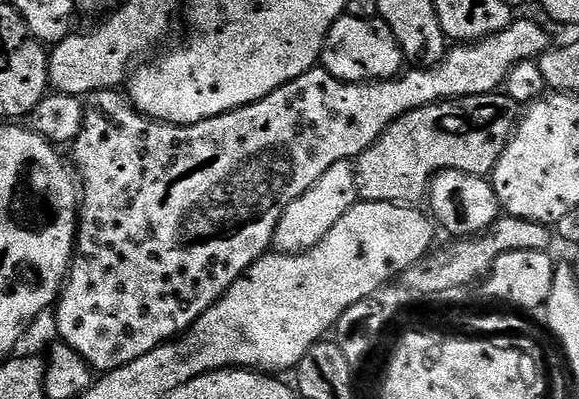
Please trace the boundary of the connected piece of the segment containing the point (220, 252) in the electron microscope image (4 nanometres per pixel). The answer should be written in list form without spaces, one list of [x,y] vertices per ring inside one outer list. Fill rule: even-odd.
[[[515,19],[503,31],[483,37],[472,43],[457,43],[446,52],[438,65],[432,67],[413,67],[396,77],[383,81],[340,81],[335,79],[323,67],[309,69],[299,79],[291,79],[283,87],[271,91],[263,99],[250,105],[244,105],[211,119],[203,119],[194,125],[169,125],[166,121],[154,121],[145,117],[133,106],[128,96],[117,89],[100,89],[88,94],[84,98],[85,114],[83,127],[71,142],[73,149],[72,164],[75,166],[76,176],[79,178],[79,197],[83,204],[79,209],[79,220],[76,224],[76,240],[73,261],[69,264],[69,275],[61,287],[61,295],[57,298],[55,312],[57,312],[57,334],[60,340],[70,345],[89,364],[89,368],[104,375],[111,369],[118,369],[135,359],[139,355],[147,355],[155,351],[166,341],[172,341],[178,335],[184,334],[208,309],[235,284],[245,272],[254,265],[260,257],[270,252],[273,236],[277,230],[279,219],[283,215],[286,205],[290,205],[299,195],[303,195],[316,181],[321,178],[323,171],[340,161],[352,162],[367,147],[371,147],[381,138],[383,131],[391,127],[395,119],[404,113],[409,113],[419,107],[433,105],[436,101],[453,101],[457,97],[471,95],[487,95],[498,92],[504,86],[505,78],[519,63],[532,61],[542,57],[551,47],[547,34],[541,30],[537,21],[521,21]]]

